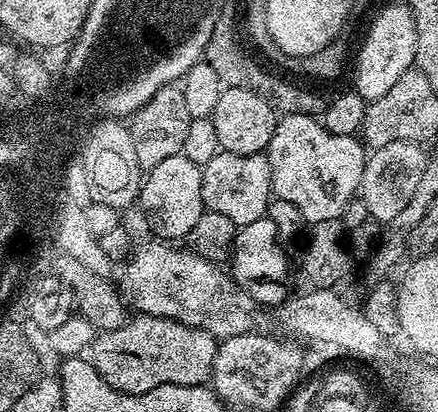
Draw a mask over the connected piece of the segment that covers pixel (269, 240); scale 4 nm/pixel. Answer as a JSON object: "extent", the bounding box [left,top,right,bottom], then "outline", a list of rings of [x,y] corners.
{"extent":[229,217,287,308],"outline":[[[269,217],[253,220],[253,224],[238,227],[235,248],[229,259],[229,273],[235,283],[247,293],[252,303],[278,308],[287,301],[287,254],[285,243],[279,239],[277,224]]]}

